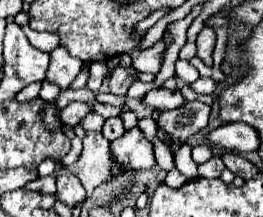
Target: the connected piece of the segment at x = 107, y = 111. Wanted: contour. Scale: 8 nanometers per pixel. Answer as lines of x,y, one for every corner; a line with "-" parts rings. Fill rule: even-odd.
92,98
88,102
88,104
90,105
90,107
92,107
92,111
97,112
102,117
104,117
104,119
119,116
121,113
129,110
129,108
126,105
121,107
115,107
112,105
99,103
94,98

